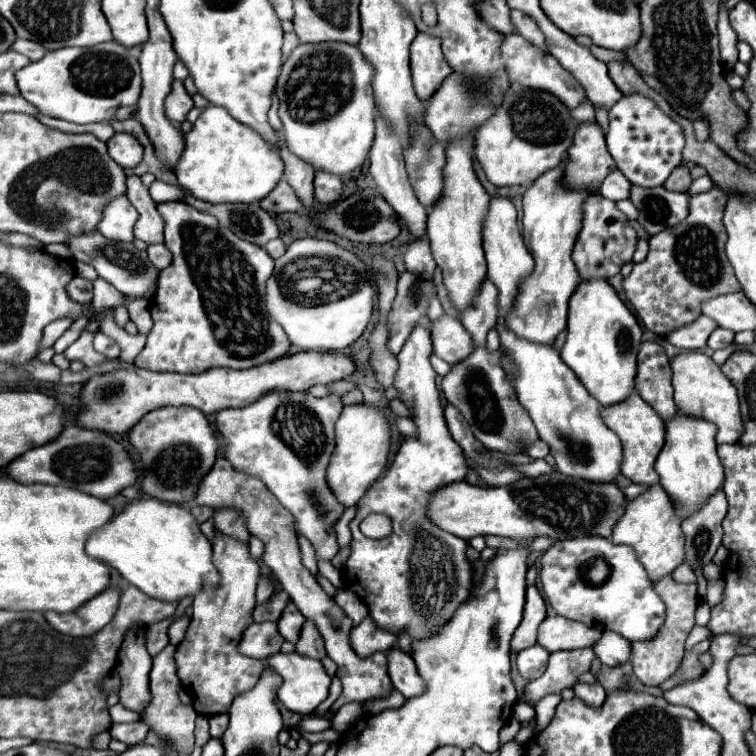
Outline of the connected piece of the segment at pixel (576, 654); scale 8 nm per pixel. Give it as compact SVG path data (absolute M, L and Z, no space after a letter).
M592 649L552 653L544 675L524 687L524 701L534 707L542 697L550 693L562 693L564 689L572 689L578 683L580 675L590 671L594 657L596 655Z

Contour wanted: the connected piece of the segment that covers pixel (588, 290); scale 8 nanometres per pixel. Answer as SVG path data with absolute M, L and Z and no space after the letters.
M582 281L570 299L568 339L560 355L588 393L602 407L608 407L624 401L634 391L640 337L642 329L636 317L606 281Z

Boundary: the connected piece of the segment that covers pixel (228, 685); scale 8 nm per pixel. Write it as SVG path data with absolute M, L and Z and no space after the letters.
M216 533L212 547L214 547L212 563L220 573L220 583L218 587L212 589L206 587L200 593L196 593L190 627L186 631L184 641L176 647L174 653L182 687L194 699L196 713L206 717L228 713L234 697L250 691L260 679L260 673L264 669L260 659L244 657L238 651L238 643L244 629L250 623L254 623L252 611L256 607L254 593L260 575L260 565L250 559L248 545L228 535Z

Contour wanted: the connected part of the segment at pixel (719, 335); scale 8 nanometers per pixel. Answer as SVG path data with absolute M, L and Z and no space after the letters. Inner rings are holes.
M714 329L710 339L708 339L708 347L716 351L716 349L722 349L722 347L730 345L732 341L734 341L734 333L732 331L728 331L728 329Z

